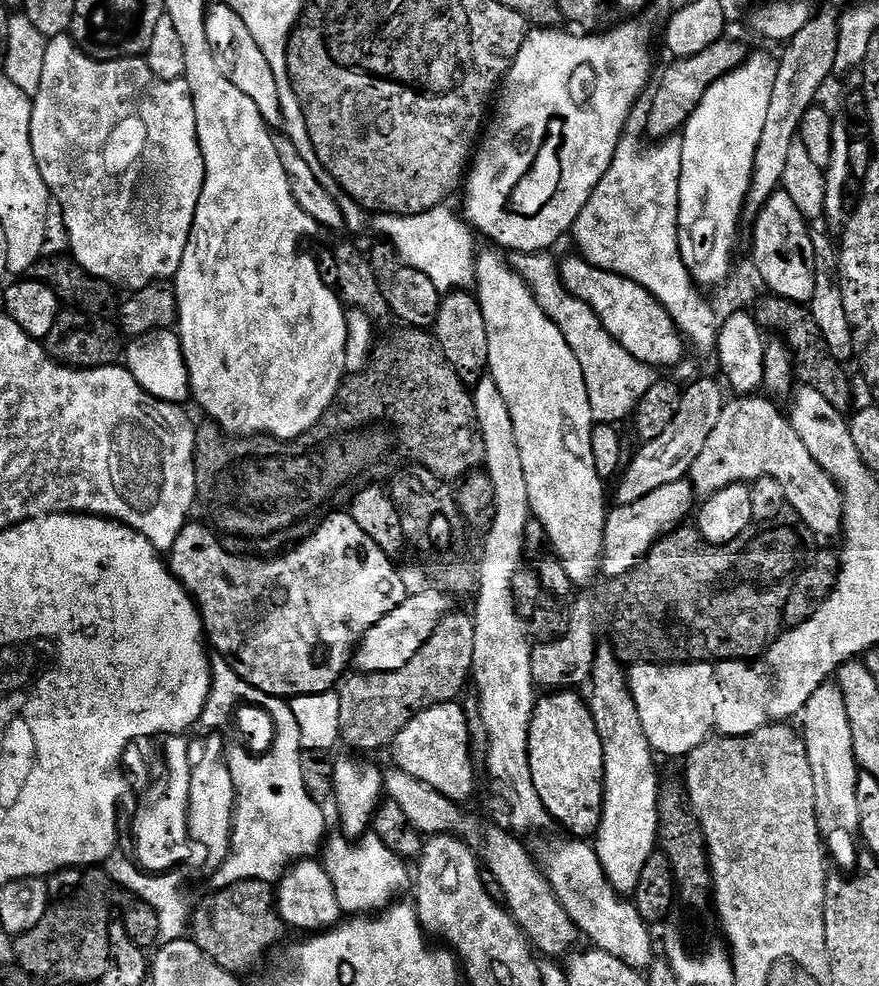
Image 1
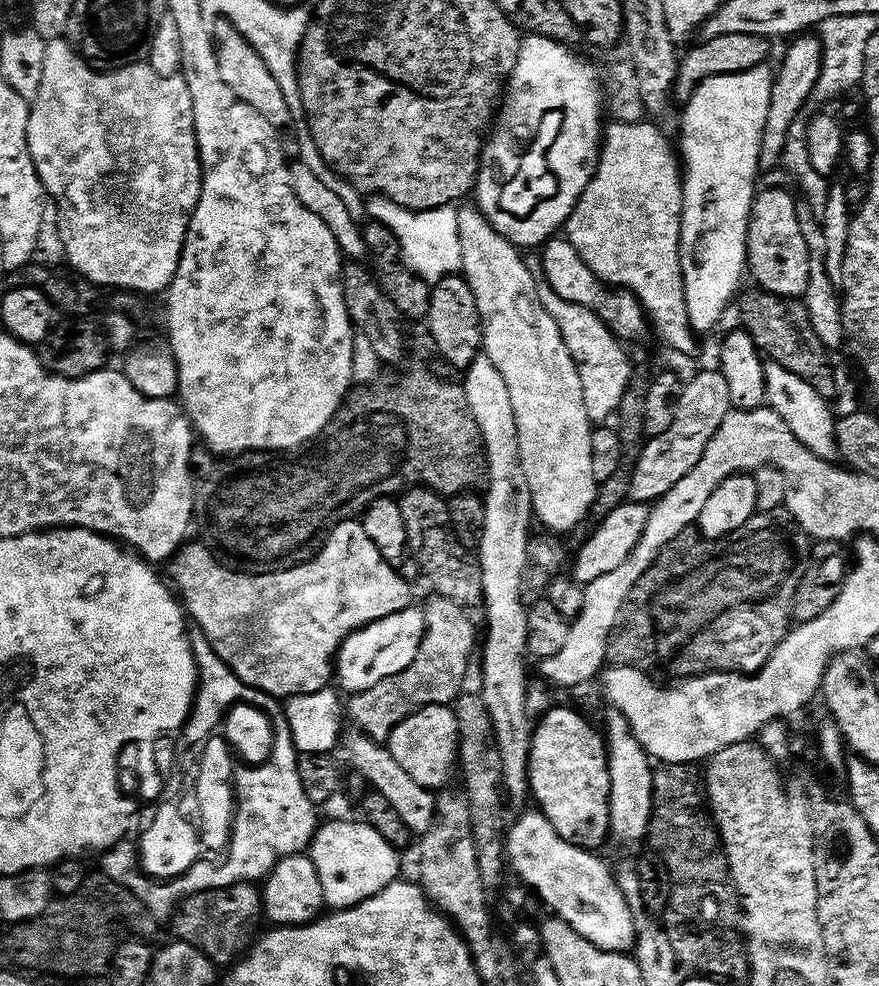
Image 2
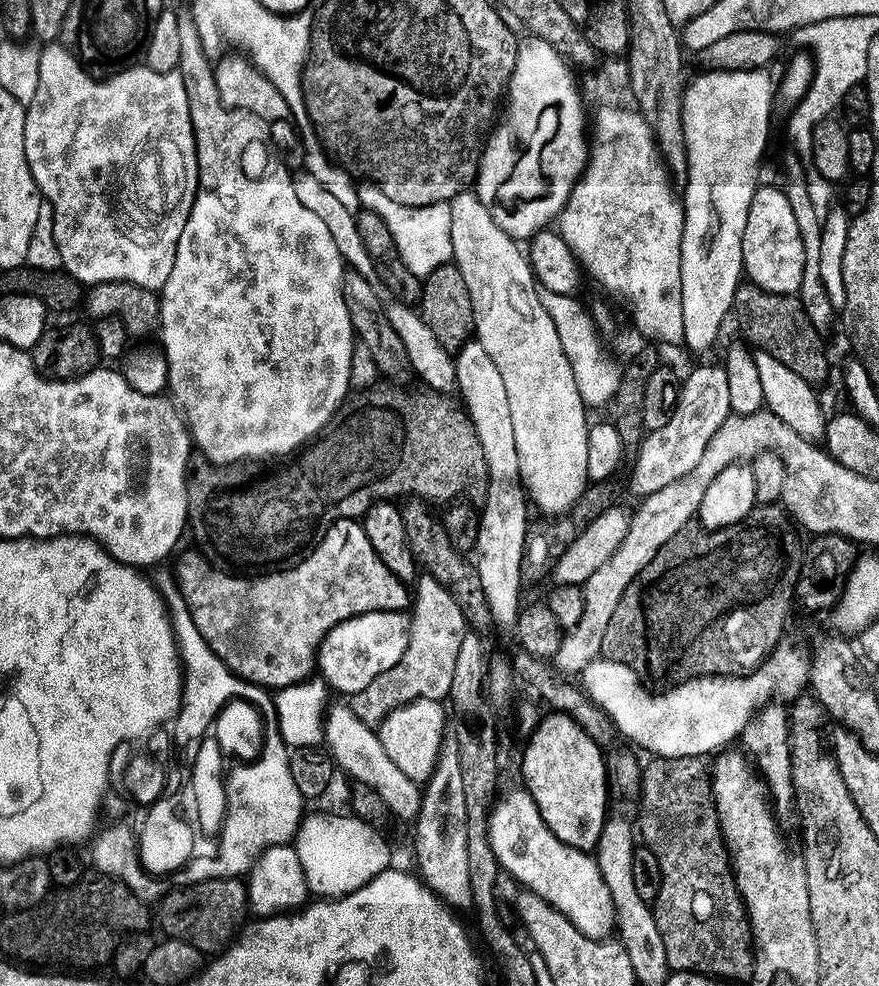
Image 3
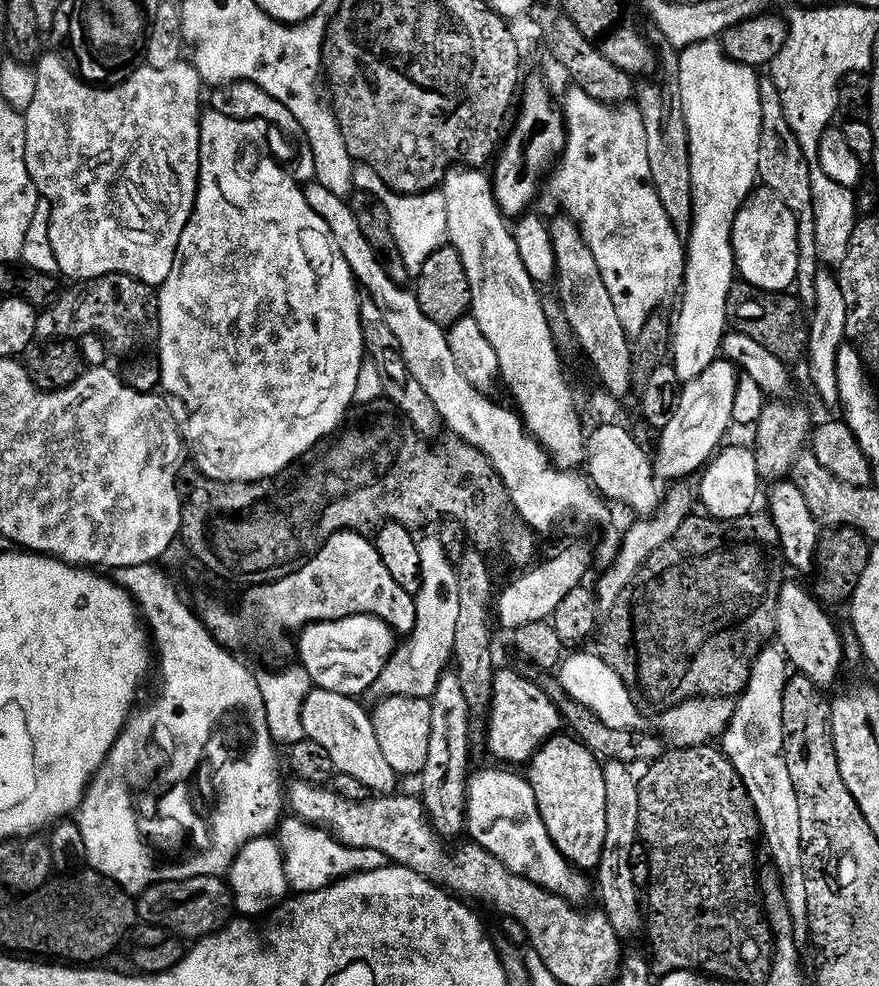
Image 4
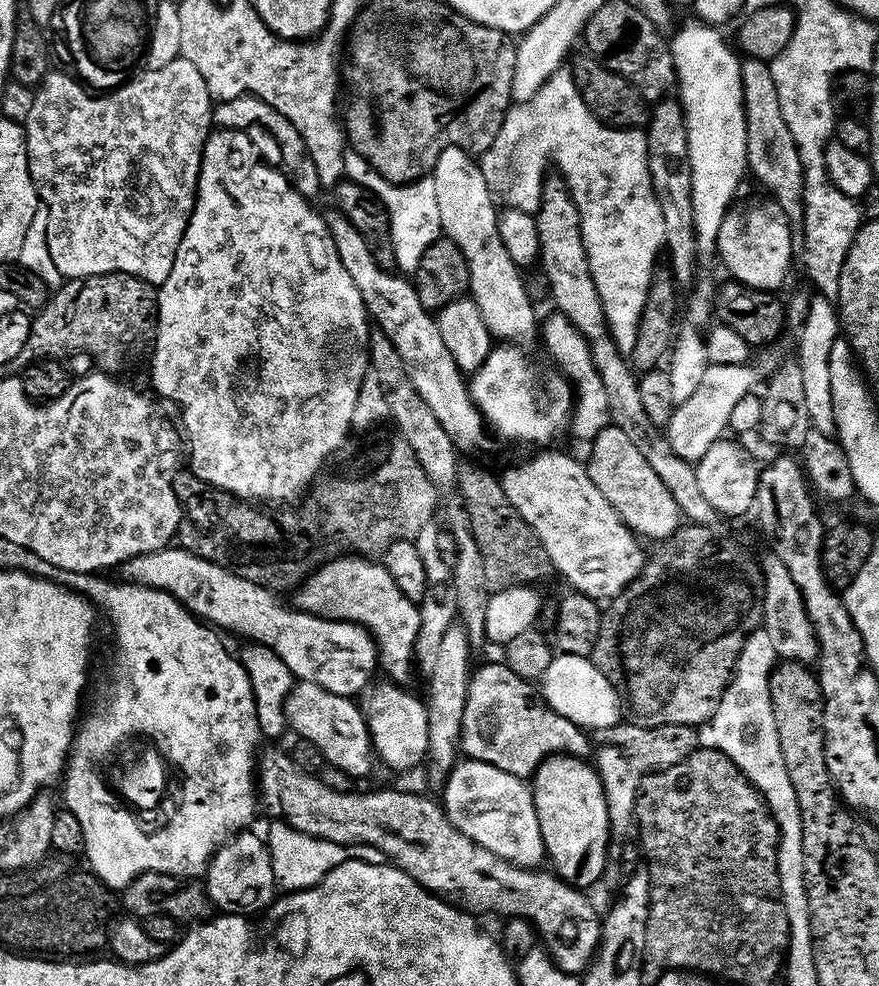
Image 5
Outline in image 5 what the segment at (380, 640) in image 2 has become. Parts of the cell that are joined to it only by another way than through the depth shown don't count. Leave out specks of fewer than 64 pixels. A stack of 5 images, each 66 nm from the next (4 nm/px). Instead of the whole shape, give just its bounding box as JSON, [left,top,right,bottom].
[121,548,379,698]

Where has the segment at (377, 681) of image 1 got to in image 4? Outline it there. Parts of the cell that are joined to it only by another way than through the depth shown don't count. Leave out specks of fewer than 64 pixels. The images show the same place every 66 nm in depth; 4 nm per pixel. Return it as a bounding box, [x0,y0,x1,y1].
[370,540,462,701]

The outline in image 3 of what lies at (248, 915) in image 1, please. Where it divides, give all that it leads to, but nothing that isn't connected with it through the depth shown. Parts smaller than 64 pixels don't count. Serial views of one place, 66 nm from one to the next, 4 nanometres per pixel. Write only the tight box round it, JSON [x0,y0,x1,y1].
[154,878,248,954]

